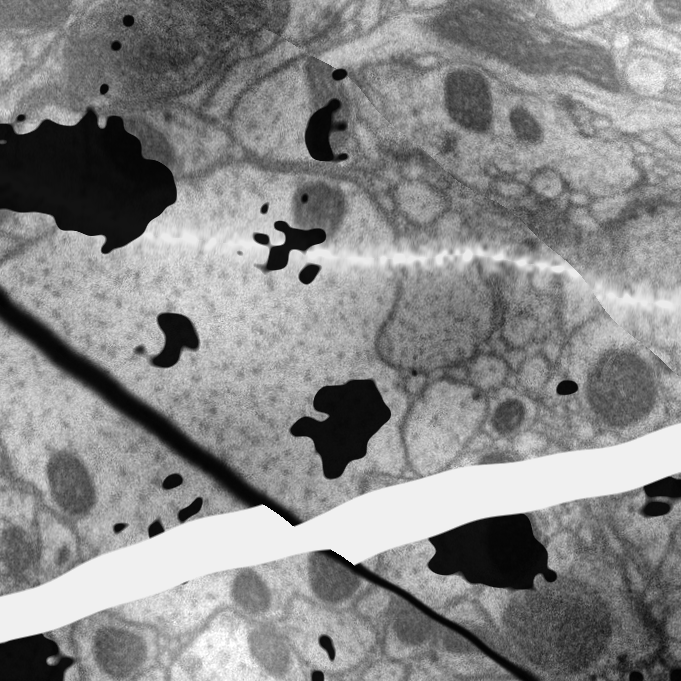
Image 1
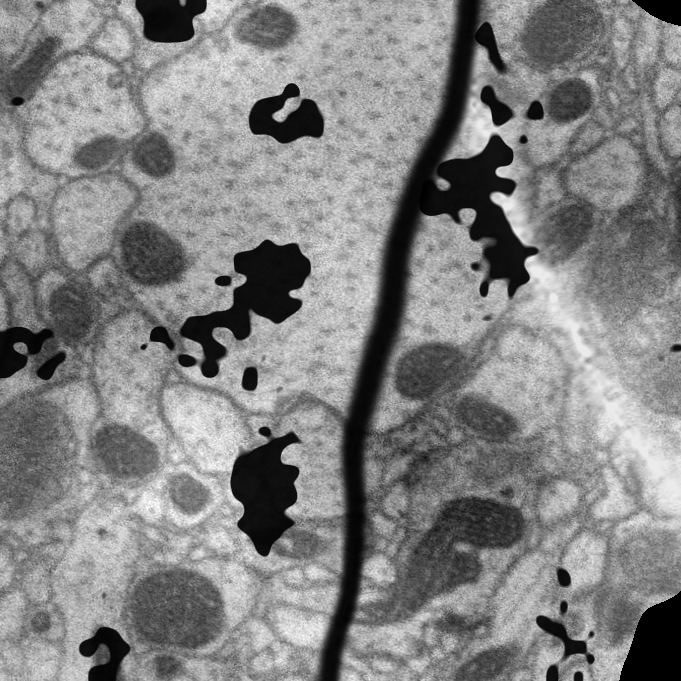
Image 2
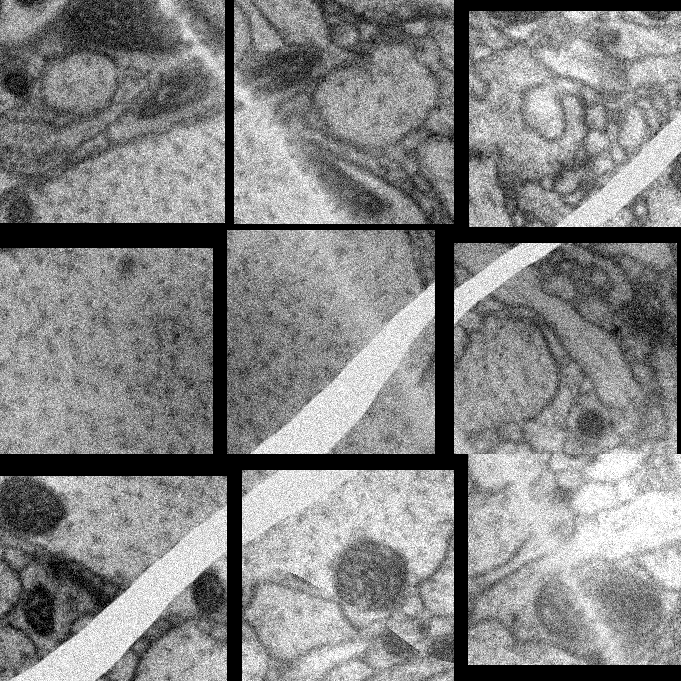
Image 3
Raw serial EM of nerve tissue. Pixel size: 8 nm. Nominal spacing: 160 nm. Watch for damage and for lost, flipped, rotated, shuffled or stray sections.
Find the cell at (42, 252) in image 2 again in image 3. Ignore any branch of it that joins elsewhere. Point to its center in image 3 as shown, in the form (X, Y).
(351, 673)

